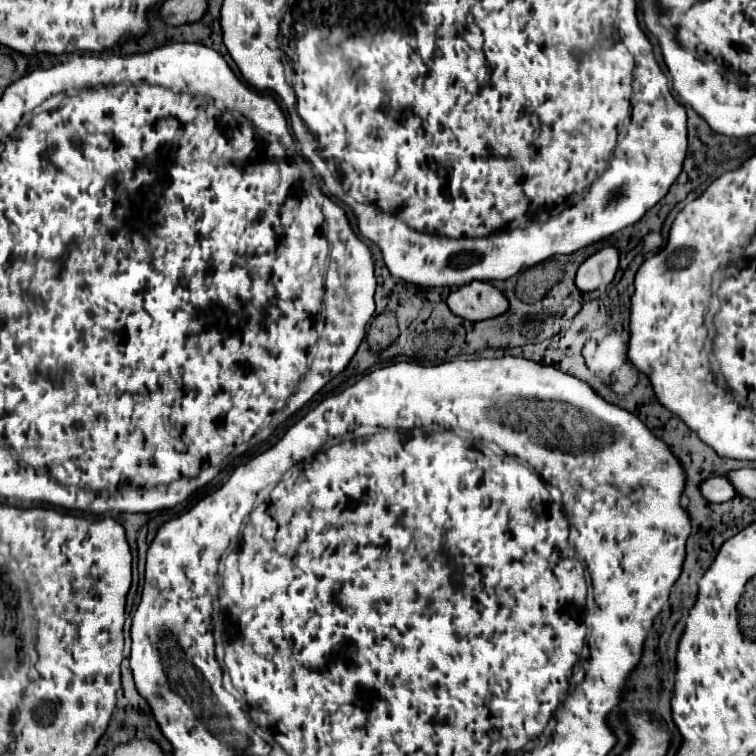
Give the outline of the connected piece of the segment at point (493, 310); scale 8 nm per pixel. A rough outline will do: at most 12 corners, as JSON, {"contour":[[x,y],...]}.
{"contour":[[470,283],[446,299],[454,315],[484,321],[508,309],[490,283]]}

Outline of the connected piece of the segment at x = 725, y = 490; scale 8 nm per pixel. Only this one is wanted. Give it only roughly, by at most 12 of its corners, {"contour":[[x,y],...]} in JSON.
{"contour":[[726,475],[712,477],[700,485],[702,495],[712,503],[736,497]]}

